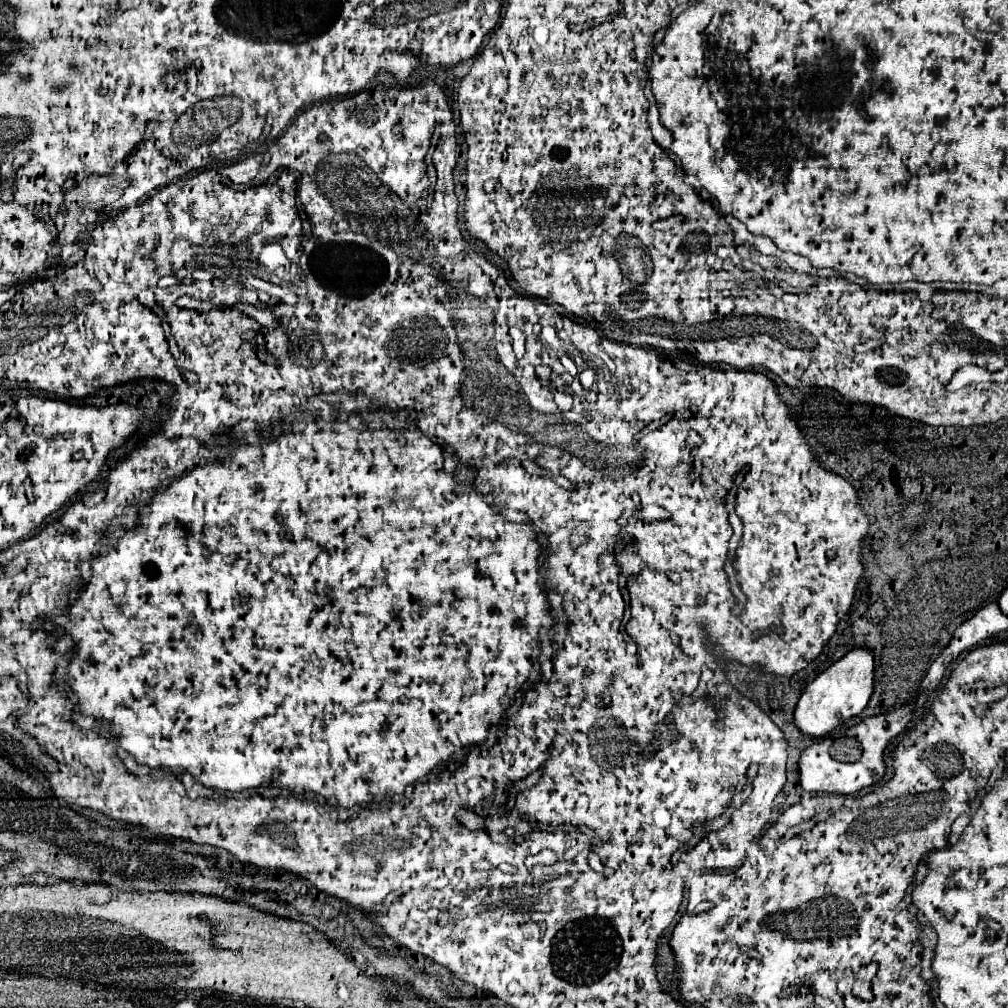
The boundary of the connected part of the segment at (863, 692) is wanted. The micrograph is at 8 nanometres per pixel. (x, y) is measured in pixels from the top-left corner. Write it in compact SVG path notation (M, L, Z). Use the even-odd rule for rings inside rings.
M856 647L850 653L846 653L840 661L836 661L832 667L822 671L802 693L794 723L802 733L810 737L824 737L830 735L838 725L842 725L846 719L856 717L862 713L862 709L868 705L874 691L874 653L872 649Z

